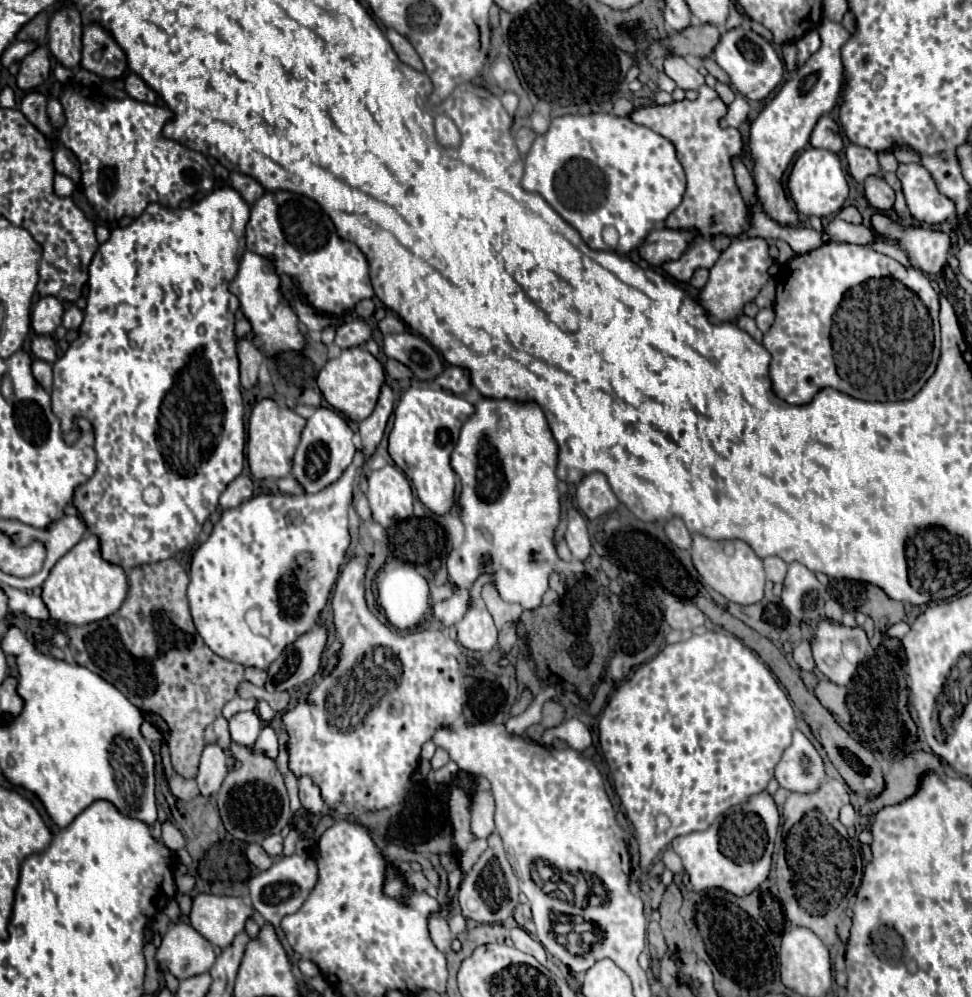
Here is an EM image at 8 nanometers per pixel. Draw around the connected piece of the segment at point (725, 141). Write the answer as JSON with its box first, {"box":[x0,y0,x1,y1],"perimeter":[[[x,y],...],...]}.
{"box":[630,86,752,238],"perimeter":[[[702,86],[696,100],[672,102],[666,106],[644,106],[630,114],[640,126],[646,126],[674,144],[676,156],[686,172],[686,194],[682,204],[666,218],[666,228],[694,228],[698,236],[738,238],[752,224],[746,216],[746,204],[734,182],[734,160],[744,158],[744,142],[736,128],[720,128],[718,120],[726,114],[726,104],[714,88]]]}

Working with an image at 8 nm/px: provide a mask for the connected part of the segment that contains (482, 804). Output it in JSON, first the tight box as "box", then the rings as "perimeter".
{"box":[472,790,494,838],"perimeter":[[[478,790],[472,798],[472,832],[478,838],[488,838],[494,832],[494,796],[490,790]]]}

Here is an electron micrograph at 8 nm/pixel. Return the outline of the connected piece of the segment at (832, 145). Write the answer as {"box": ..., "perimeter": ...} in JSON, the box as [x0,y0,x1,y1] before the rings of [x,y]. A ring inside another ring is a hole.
{"box":[810,116,844,154],"perimeter":[[[822,116],[810,136],[810,144],[814,148],[824,148],[824,150],[838,154],[844,148],[844,140],[840,136],[840,126],[830,116]]]}

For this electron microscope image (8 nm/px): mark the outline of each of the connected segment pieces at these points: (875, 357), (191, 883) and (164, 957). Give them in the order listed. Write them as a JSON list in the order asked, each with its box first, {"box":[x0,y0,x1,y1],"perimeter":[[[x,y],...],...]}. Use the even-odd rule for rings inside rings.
[{"box":[764,242,940,404],"perimeter":[[[828,242],[818,250],[800,254],[782,268],[776,280],[776,320],[764,334],[764,346],[772,354],[774,392],[790,404],[806,404],[826,386],[858,400],[908,400],[936,370],[940,356],[938,310],[938,294],[930,280],[886,254],[846,242]]]},{"box":[175,873,196,894],"perimeter":[[[187,873],[175,878],[175,883],[179,892],[187,894],[194,888],[196,880],[192,877],[194,876],[191,873]]]},{"box":[156,922,214,980],"perimeter":[[[178,922],[168,928],[156,950],[156,960],[162,970],[178,980],[208,972],[214,964],[212,944],[198,934],[190,924]]]}]

